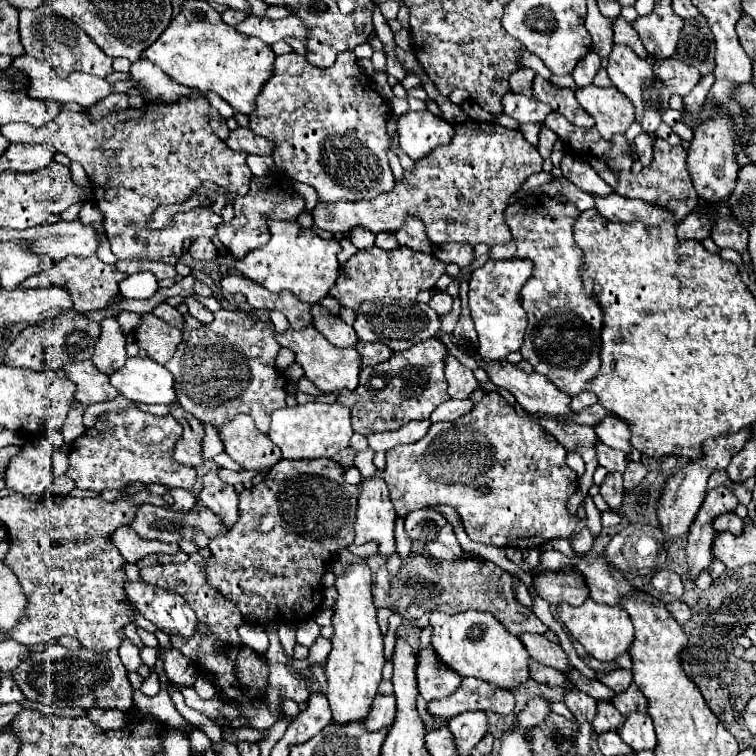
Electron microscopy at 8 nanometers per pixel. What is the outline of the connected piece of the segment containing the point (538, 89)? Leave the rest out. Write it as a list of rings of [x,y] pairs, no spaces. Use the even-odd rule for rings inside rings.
[[[536,76],[534,84],[532,84],[532,92],[540,102],[546,102],[548,106],[552,106],[554,112],[566,116],[568,122],[572,122],[574,126],[580,128],[592,128],[592,116],[586,114],[580,104],[576,102],[574,90],[572,88],[558,88],[554,84],[550,84],[548,80]]]

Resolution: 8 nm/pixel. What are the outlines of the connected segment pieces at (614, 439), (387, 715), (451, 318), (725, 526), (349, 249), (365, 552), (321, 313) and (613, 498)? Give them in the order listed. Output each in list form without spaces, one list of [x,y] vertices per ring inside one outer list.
[[[608,414],[598,426],[594,426],[594,432],[600,442],[604,442],[610,448],[618,448],[630,454],[630,430],[626,422],[620,422],[620,418]]]
[[[394,694],[392,696],[376,696],[374,704],[372,704],[372,710],[368,714],[368,718],[364,720],[364,726],[370,730],[370,732],[376,732],[380,728],[388,728],[396,718],[396,698]]]
[[[454,298],[454,306],[452,306],[452,310],[450,310],[448,314],[440,316],[440,330],[436,332],[434,338],[440,340],[444,334],[452,334],[454,326],[456,326],[458,320],[460,320],[460,312],[462,312],[462,308],[460,308],[460,298]]]
[[[730,512],[730,514],[720,514],[720,516],[716,516],[714,522],[712,522],[712,526],[714,526],[716,532],[728,530],[728,532],[732,532],[732,534],[740,534],[740,530],[744,528],[744,520]]]
[[[342,238],[340,246],[342,246],[342,250],[338,252],[338,262],[340,262],[340,266],[344,266],[344,262],[356,254],[356,246],[348,238]]]
[[[372,542],[372,544],[362,544],[362,546],[350,546],[348,548],[352,554],[356,554],[356,556],[364,556],[364,558],[368,558],[368,556],[374,556],[376,552],[378,552],[378,546]]]
[[[312,304],[312,326],[334,346],[346,348],[346,346],[356,346],[358,338],[356,332],[350,324],[346,324],[342,318],[332,316],[324,306]]]
[[[608,472],[604,482],[600,484],[600,496],[606,500],[610,508],[618,508],[624,496],[624,486],[622,486],[622,474]]]

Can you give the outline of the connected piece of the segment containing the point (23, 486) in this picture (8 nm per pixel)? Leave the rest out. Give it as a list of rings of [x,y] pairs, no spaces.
[[[48,438],[26,442],[20,452],[10,460],[4,482],[18,494],[42,494],[52,484],[52,452],[54,446]]]

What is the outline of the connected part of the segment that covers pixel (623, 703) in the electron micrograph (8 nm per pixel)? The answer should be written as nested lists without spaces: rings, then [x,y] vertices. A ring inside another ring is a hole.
[[[634,682],[624,692],[616,694],[612,698],[612,704],[618,708],[622,716],[628,716],[630,712],[646,712],[646,698]]]

